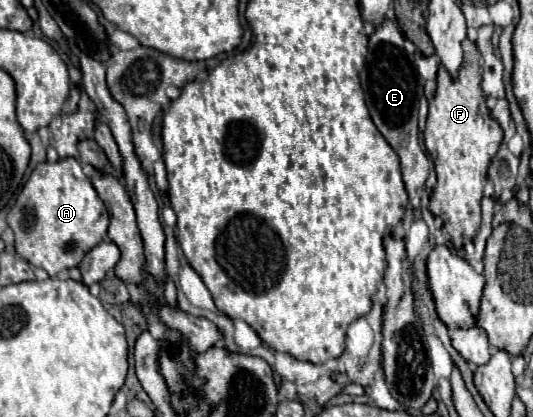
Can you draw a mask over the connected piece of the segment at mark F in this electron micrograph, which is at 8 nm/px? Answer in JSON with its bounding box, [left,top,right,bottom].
[424,38,502,250]

